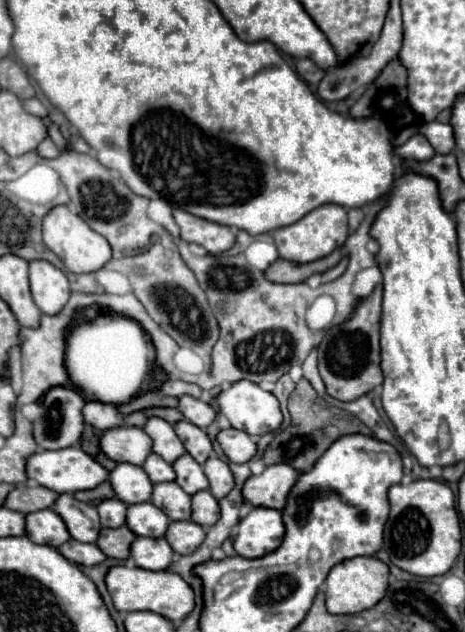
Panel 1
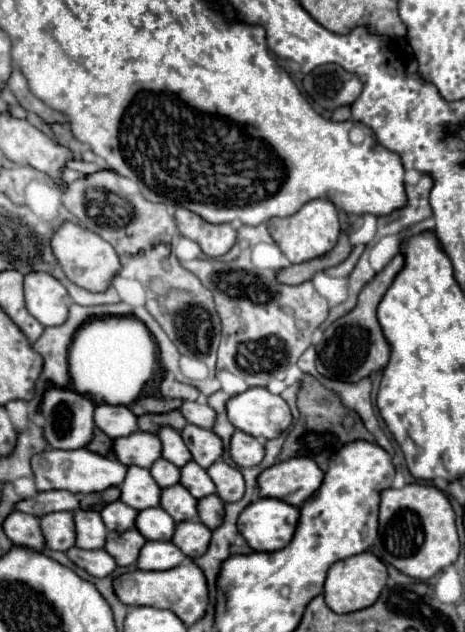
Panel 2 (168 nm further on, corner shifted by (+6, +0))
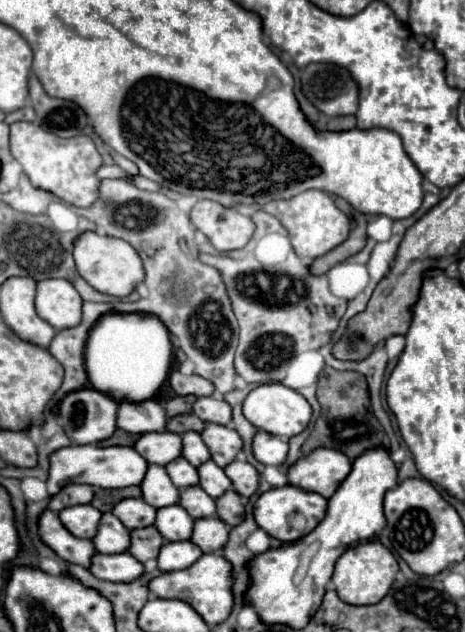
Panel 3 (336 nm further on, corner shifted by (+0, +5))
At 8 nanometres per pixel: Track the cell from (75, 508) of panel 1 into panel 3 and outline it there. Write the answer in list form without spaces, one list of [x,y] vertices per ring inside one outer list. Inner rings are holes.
[[[103,512],[93,544],[101,554],[125,552],[129,548],[129,530],[111,512]]]

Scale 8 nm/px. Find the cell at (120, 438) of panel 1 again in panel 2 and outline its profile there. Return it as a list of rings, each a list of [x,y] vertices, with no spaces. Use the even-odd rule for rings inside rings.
[[[135,431],[129,437],[121,437],[115,439],[115,455],[121,463],[125,465],[139,465],[139,467],[151,467],[163,451],[161,439],[153,433],[145,433],[145,431]]]

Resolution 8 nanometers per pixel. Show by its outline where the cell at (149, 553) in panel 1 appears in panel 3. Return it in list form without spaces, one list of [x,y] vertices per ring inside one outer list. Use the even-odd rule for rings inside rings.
[[[185,540],[185,542],[165,542],[163,550],[159,550],[157,562],[159,562],[159,570],[161,572],[171,572],[171,570],[183,570],[187,566],[191,566],[193,562],[197,562],[201,558],[201,550]]]

